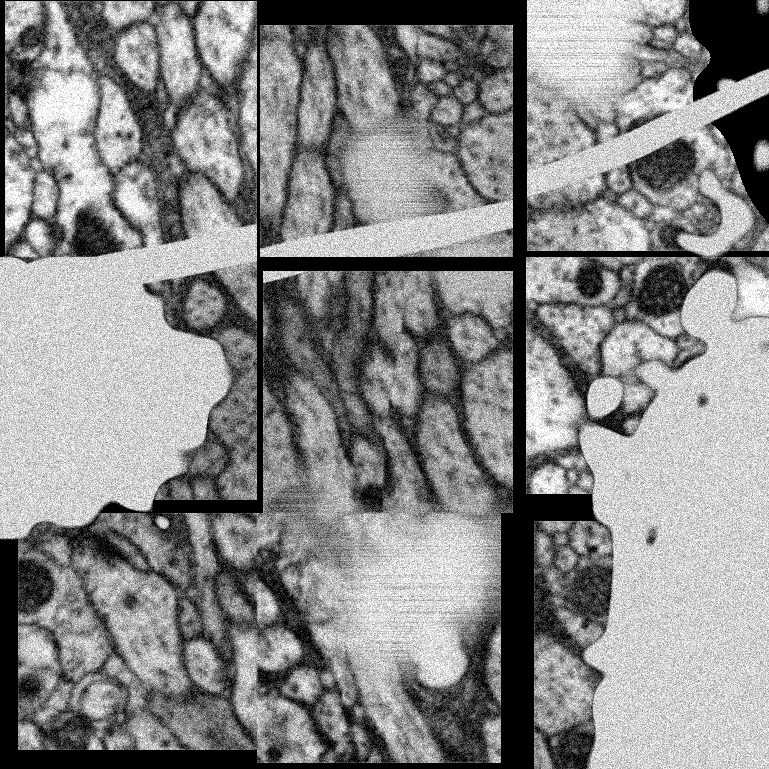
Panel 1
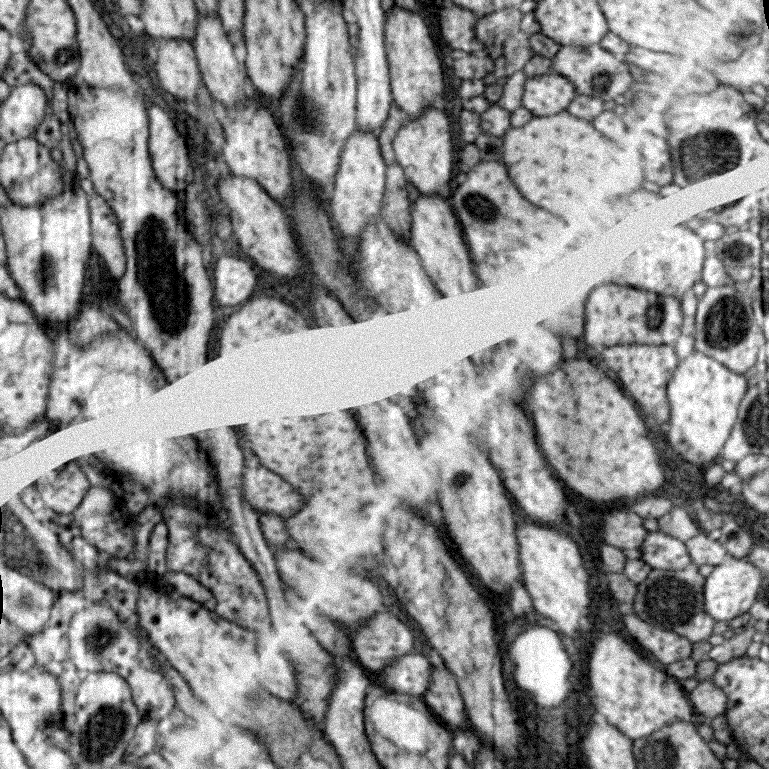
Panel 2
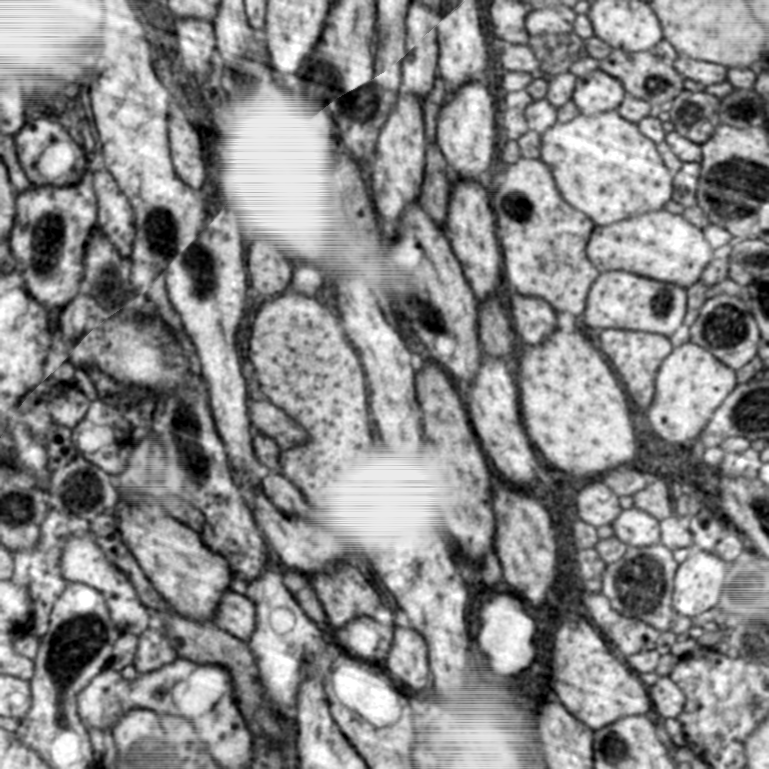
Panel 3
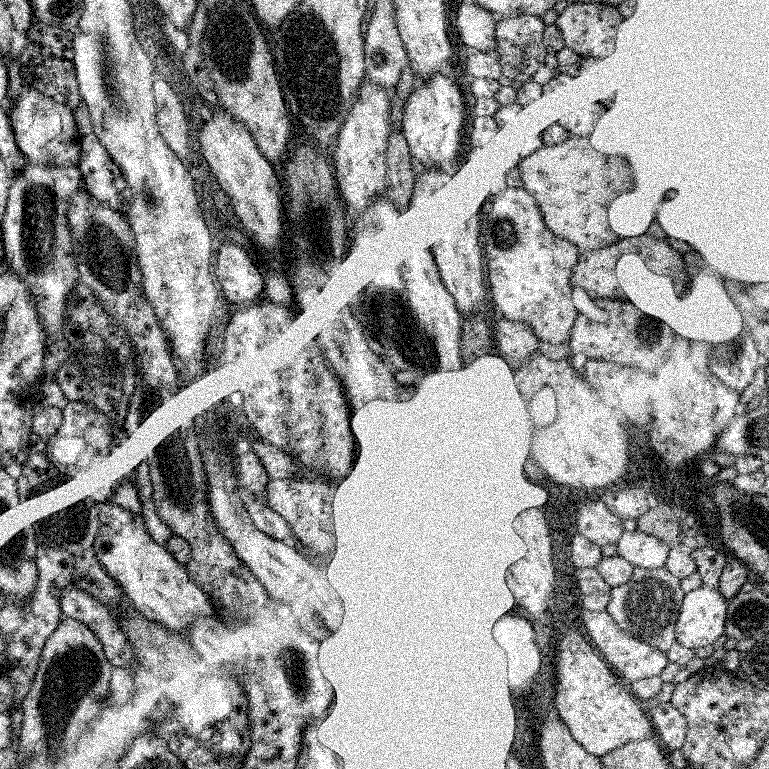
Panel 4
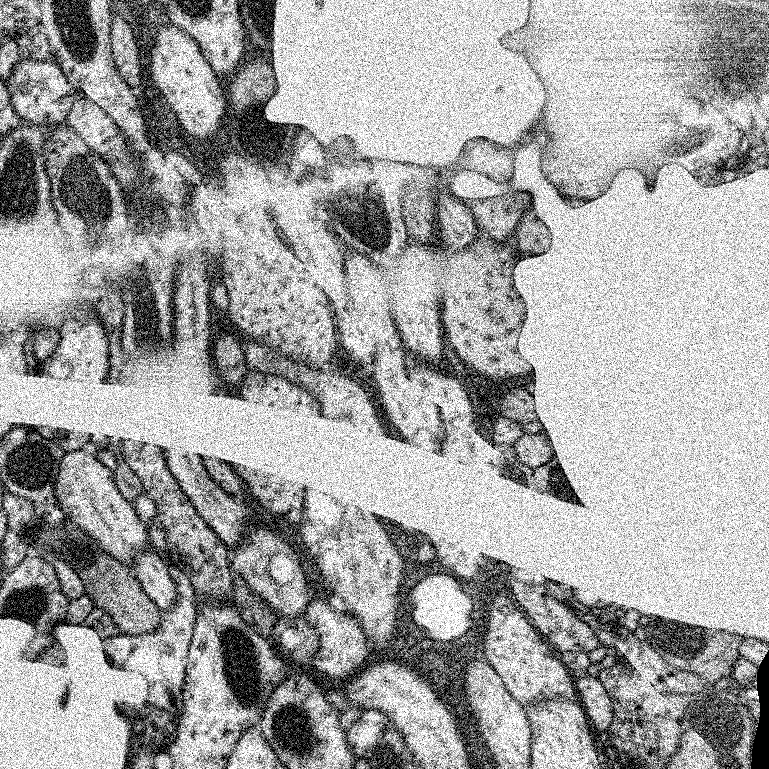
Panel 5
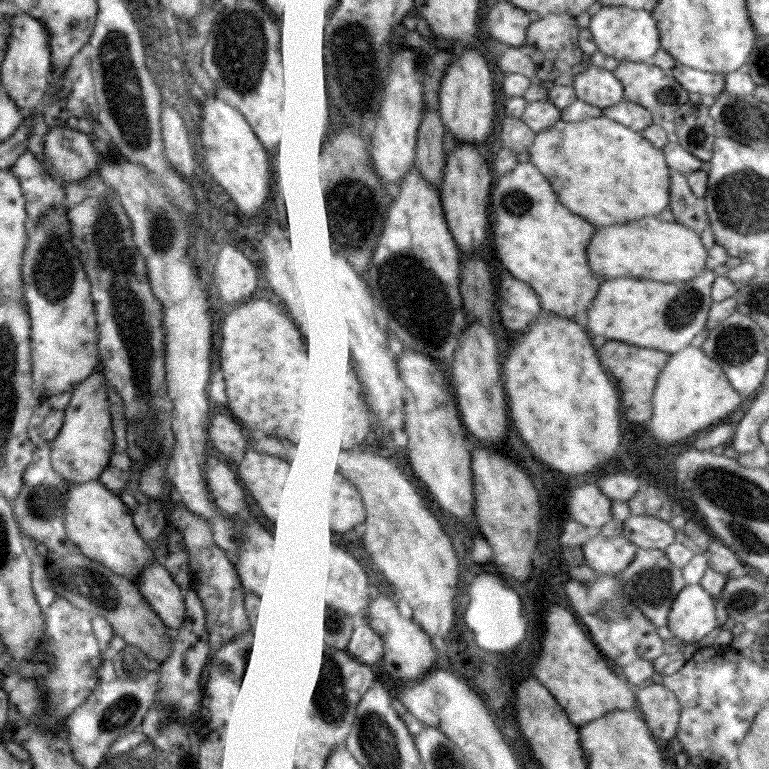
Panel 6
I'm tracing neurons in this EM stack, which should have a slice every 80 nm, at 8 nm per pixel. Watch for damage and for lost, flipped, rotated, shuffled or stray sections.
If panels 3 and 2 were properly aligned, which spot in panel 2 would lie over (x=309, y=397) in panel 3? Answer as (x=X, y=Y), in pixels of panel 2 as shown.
(x=310, y=464)

